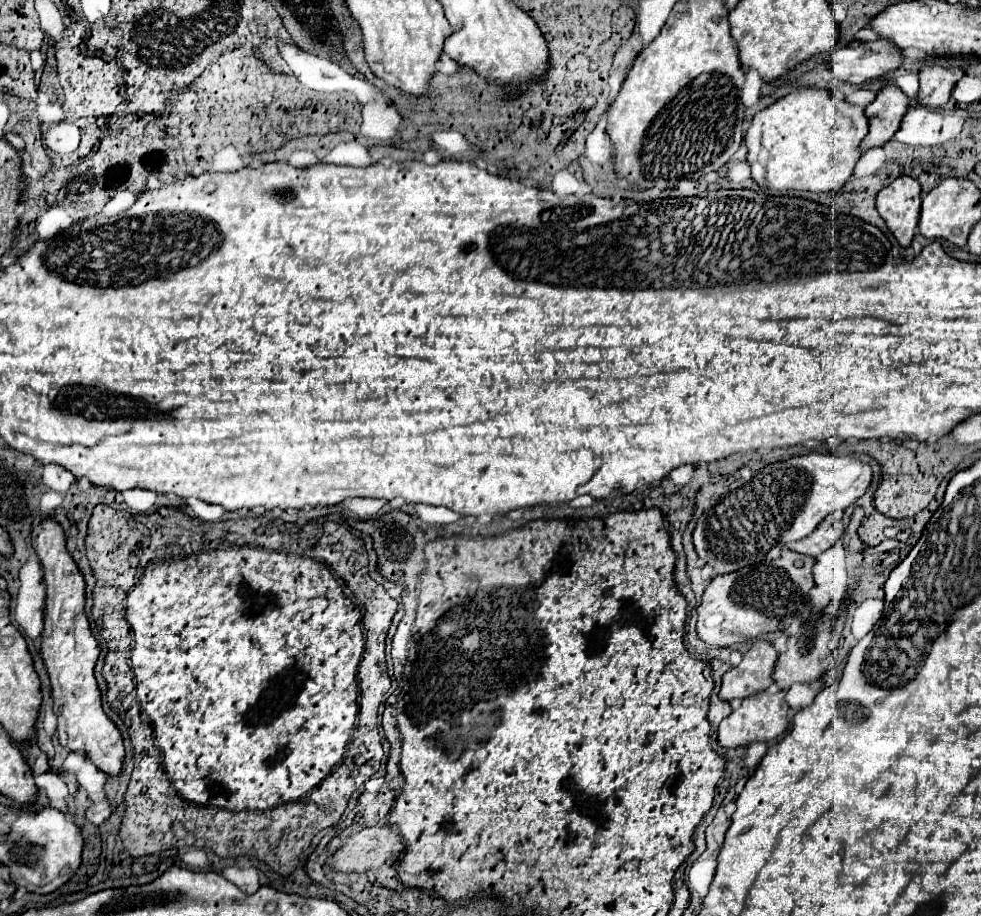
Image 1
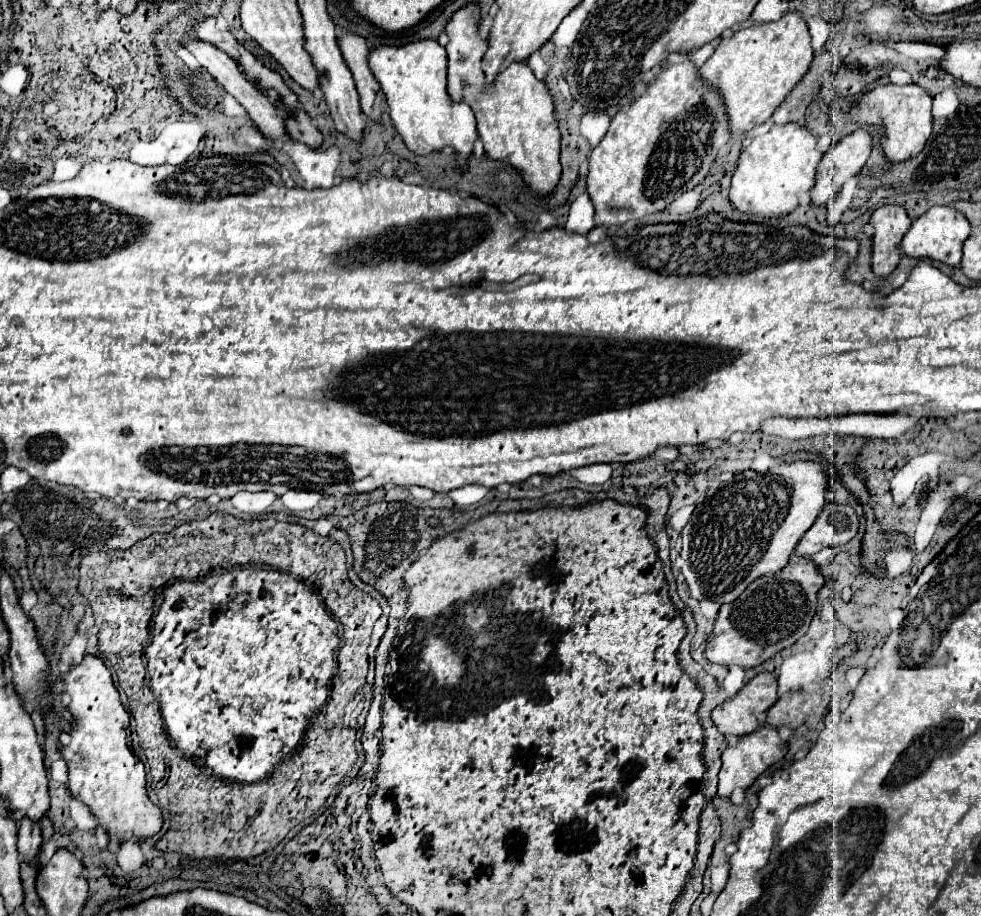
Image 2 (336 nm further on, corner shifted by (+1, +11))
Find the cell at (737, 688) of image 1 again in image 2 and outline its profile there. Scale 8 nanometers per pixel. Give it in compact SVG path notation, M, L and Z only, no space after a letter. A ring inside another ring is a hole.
M760 672L728 702L712 710L712 720L724 736L744 736L760 726L764 712L776 702L776 676Z

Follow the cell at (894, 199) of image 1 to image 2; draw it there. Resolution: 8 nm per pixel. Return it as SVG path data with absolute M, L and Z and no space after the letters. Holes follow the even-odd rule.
M886 204L872 212L870 224L874 228L872 270L878 276L888 276L900 262L900 242L908 232L912 220L904 206Z

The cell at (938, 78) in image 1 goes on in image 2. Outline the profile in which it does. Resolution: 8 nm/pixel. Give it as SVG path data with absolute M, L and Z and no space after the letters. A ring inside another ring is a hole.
M886 84L886 86L876 86L874 90L866 92L858 104L852 110L852 116L858 118L860 126L876 126L882 130L882 148L888 160L892 162L902 162L914 154L918 154L930 132L932 132L932 98L928 92L918 86L918 84L908 84L908 86L896 86L896 84Z

